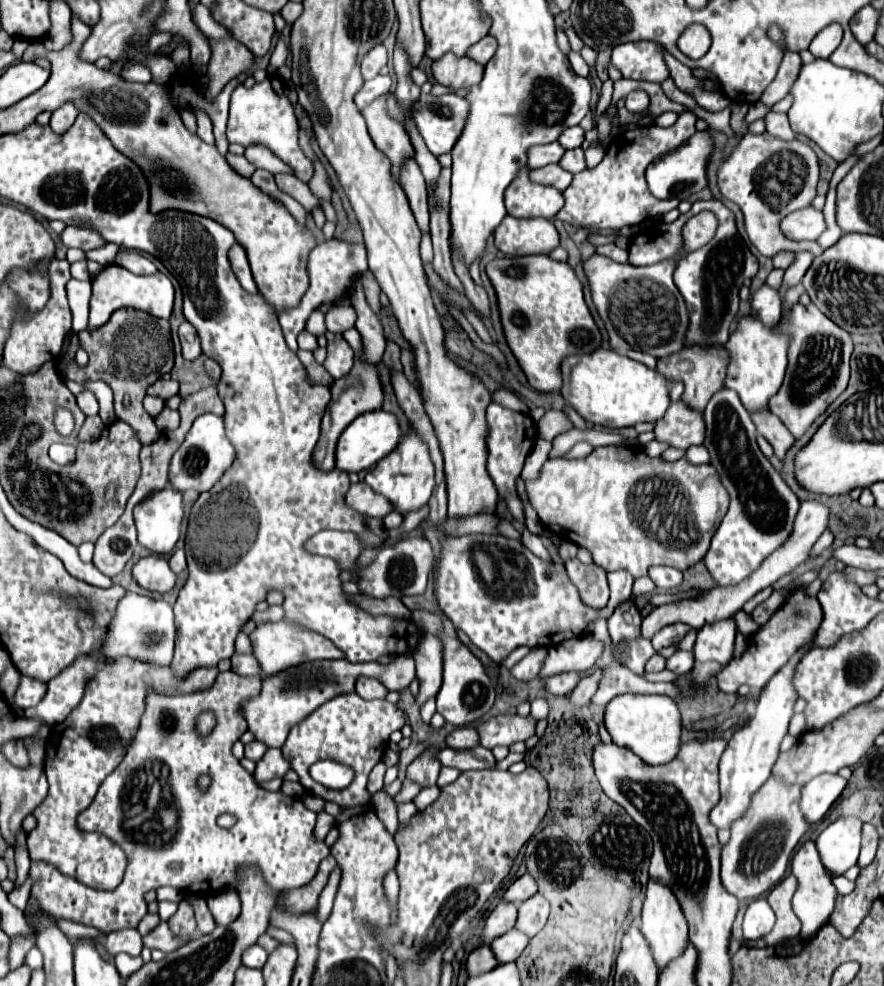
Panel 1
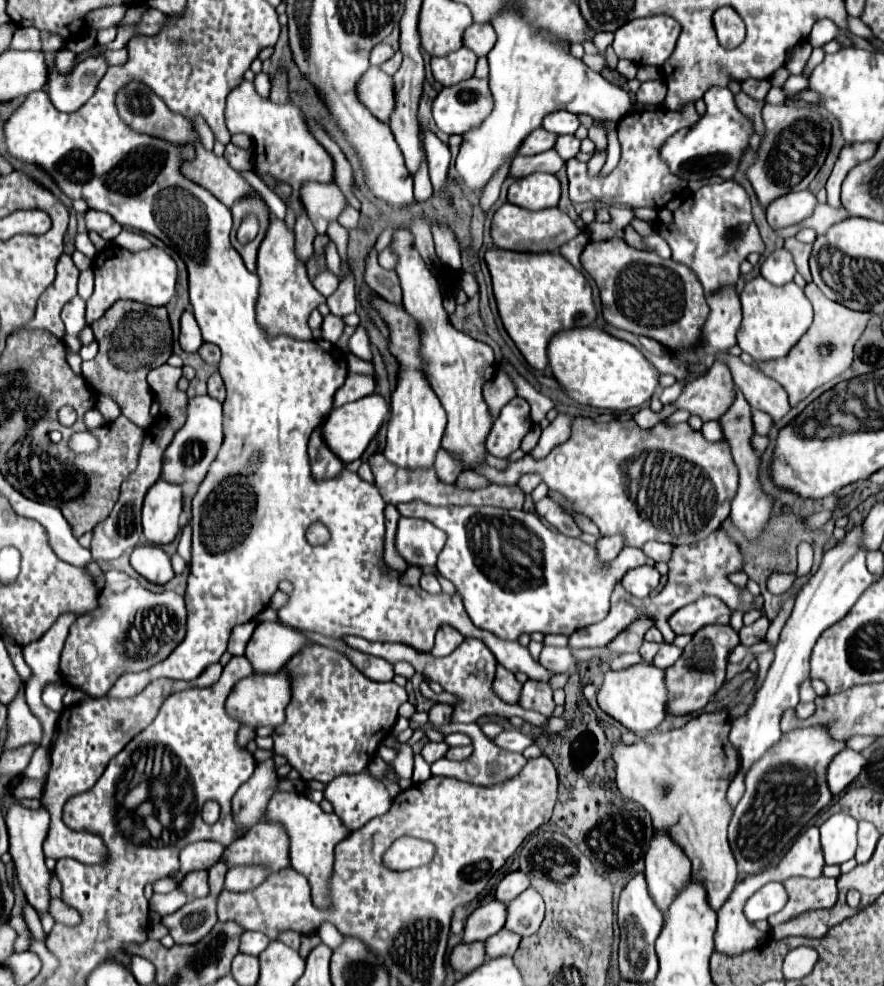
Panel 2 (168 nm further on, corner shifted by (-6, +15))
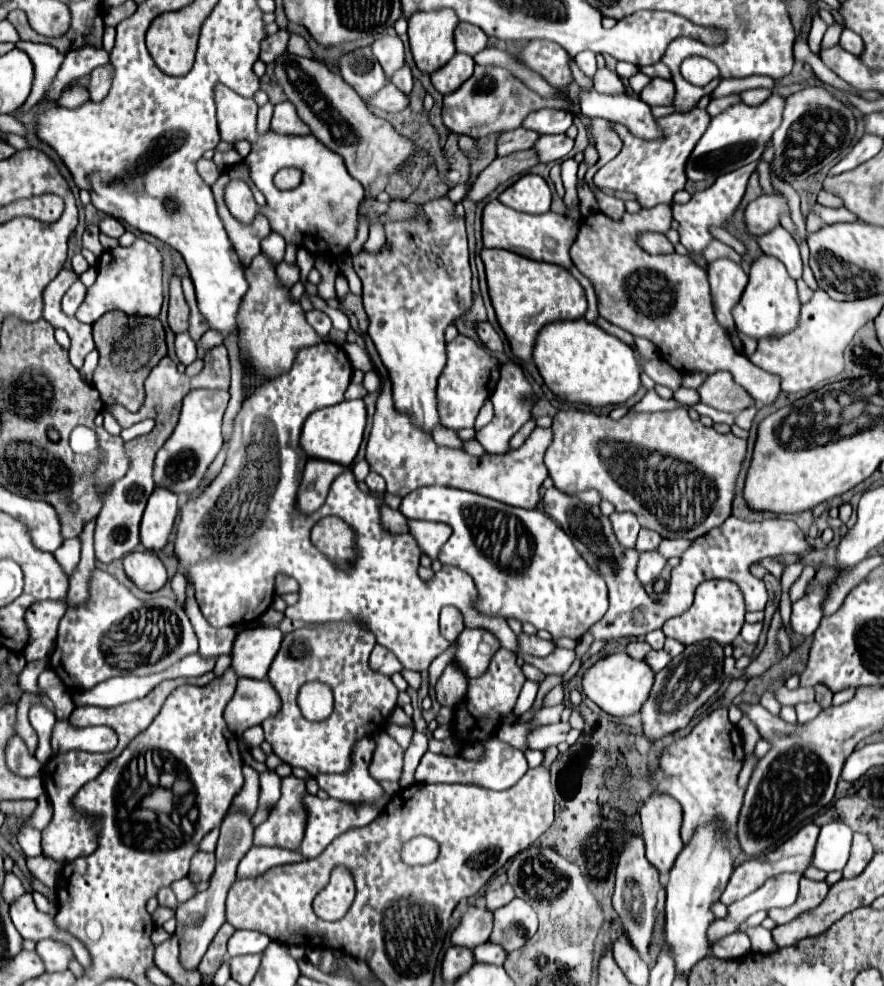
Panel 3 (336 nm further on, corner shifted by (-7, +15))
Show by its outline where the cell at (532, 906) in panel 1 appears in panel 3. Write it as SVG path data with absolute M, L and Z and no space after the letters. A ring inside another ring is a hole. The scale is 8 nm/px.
M514 898L510 904L494 912L492 942L504 944L508 952L522 948L538 930L536 910L522 898Z

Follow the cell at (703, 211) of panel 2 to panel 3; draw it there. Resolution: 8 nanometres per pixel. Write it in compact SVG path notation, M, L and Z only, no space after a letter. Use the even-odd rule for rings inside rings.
M756 162L748 164L746 168L740 168L736 172L728 172L724 176L720 176L710 188L706 188L702 192L696 192L688 204L674 204L672 206L674 220L680 222L680 244L688 250L688 258L694 264L698 264L700 268L704 268L704 270L708 268L708 262L704 260L702 252L714 240L710 228L728 228L732 224L734 212L738 210L738 206L744 198L746 182L748 182L748 178L754 170L756 170Z

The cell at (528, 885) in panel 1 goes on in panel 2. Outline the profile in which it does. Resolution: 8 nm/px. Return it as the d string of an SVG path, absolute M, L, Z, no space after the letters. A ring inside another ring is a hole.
M511 872L511 874L507 874L501 882L499 882L499 886L497 886L497 890L495 890L495 898L497 900L501 900L501 902L511 902L513 898L517 898L523 890L527 890L529 888L529 878L527 878L527 874L523 874L523 872Z

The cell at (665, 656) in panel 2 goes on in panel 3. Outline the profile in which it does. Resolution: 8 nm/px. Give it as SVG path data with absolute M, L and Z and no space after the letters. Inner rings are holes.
M652 650L652 652L646 656L646 662L650 664L650 668L652 668L654 672L660 672L662 668L666 668L666 666L670 664L670 660L672 660L672 656L668 656L666 650Z

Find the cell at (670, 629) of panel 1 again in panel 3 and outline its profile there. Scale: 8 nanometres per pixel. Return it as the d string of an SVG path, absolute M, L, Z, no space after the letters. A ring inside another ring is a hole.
M708 580L704 584L700 584L696 588L696 598L694 604L690 606L690 610L686 610L684 614L670 618L662 632L668 638L676 638L682 644L694 644L696 640L706 640L706 638L714 638L718 640L722 646L728 642L734 642L734 638L740 634L740 628L744 624L744 600L740 596L740 590L736 588L736 584L728 582L728 580Z

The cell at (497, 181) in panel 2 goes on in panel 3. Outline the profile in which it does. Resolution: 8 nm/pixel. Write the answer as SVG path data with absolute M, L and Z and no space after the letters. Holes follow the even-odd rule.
M522 126L516 130L508 130L498 138L498 156L508 156L518 150L530 150L534 148L538 138L540 138L538 132L526 130Z

